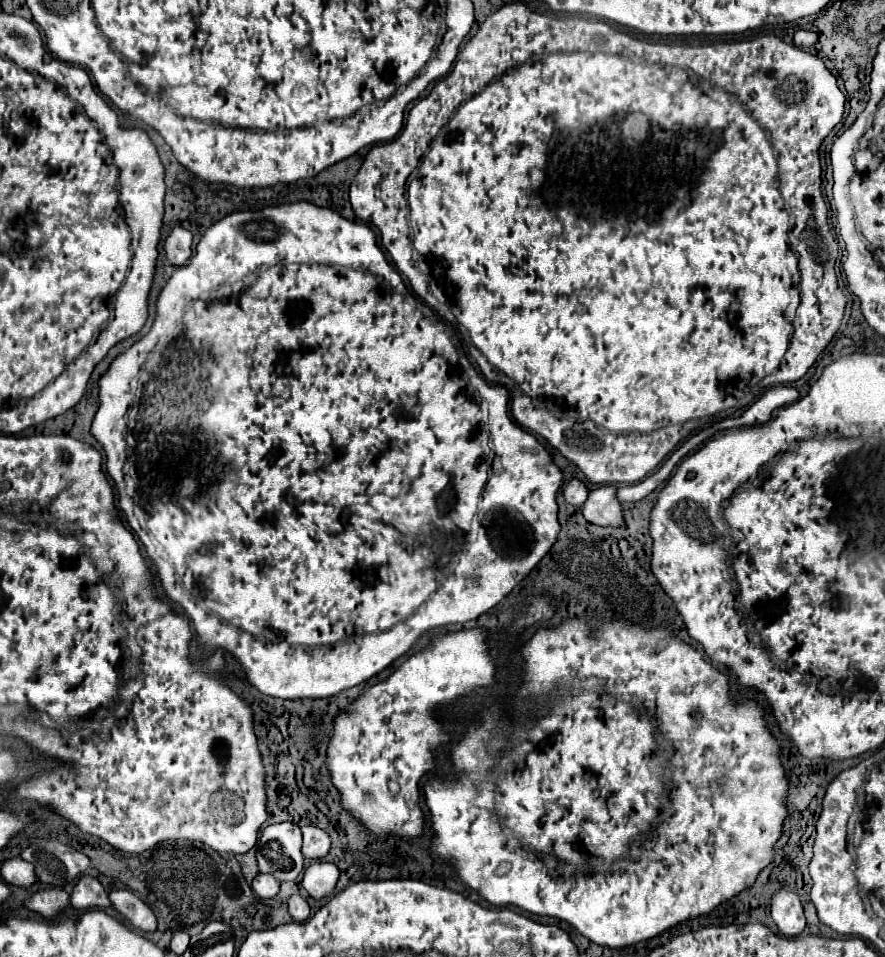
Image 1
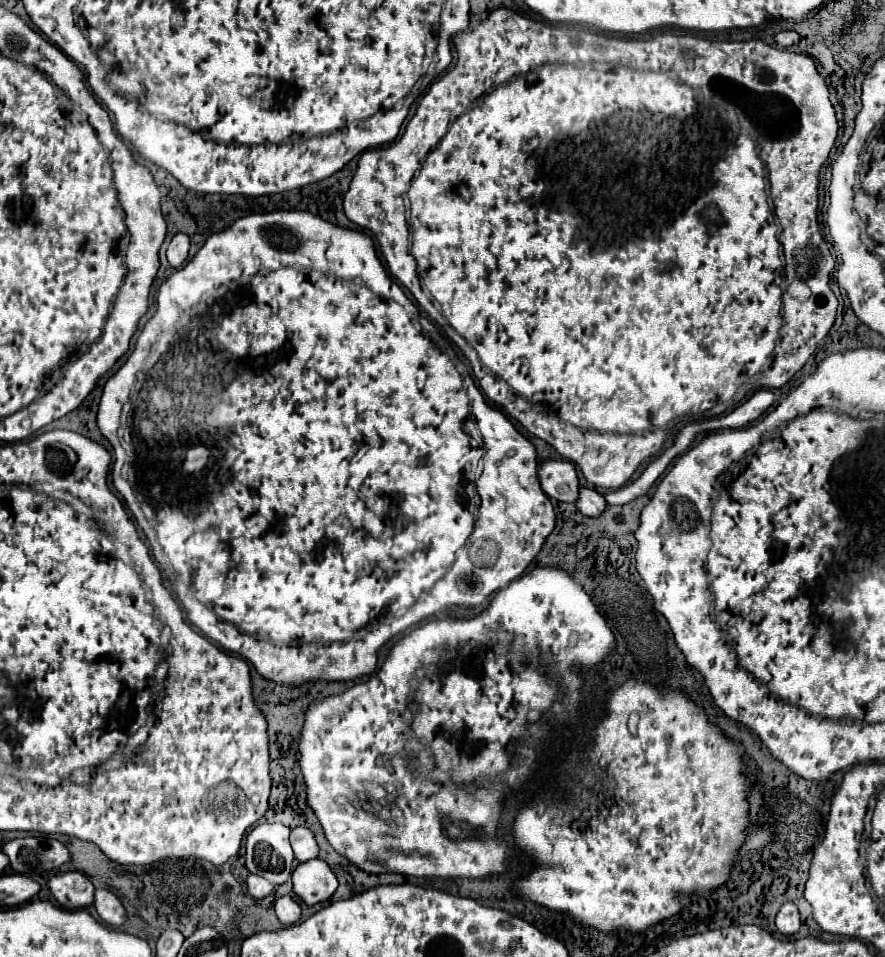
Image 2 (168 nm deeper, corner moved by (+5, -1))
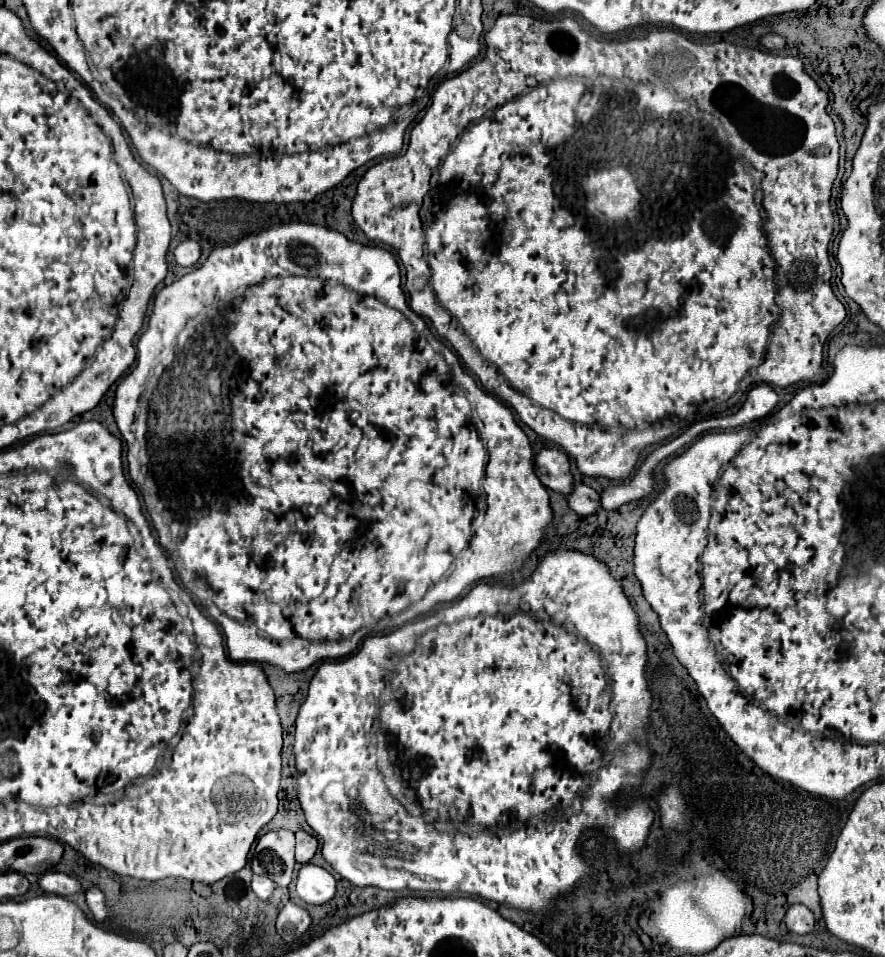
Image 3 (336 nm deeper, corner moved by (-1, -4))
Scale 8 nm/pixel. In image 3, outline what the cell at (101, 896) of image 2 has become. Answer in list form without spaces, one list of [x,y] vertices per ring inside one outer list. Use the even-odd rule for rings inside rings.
[[[90,887],[86,891],[86,903],[94,915],[96,921],[106,921],[108,919],[108,907],[106,907],[106,897],[98,887]]]

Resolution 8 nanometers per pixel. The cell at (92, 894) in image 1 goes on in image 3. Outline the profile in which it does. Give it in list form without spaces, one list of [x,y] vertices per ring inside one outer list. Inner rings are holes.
[[[46,873],[42,879],[40,879],[40,887],[46,891],[46,893],[54,893],[54,895],[62,895],[62,897],[70,897],[70,895],[76,895],[82,885],[78,879],[66,875],[66,873]]]

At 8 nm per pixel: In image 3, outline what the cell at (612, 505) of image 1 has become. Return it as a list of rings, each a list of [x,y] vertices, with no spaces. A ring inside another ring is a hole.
[[[576,485],[568,495],[568,505],[578,515],[594,515],[600,509],[600,495],[588,485]]]

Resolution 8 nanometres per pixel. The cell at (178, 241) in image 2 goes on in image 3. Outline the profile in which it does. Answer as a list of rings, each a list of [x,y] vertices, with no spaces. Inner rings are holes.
[[[186,239],[174,249],[174,257],[176,257],[178,265],[194,267],[196,261],[200,259],[200,245],[196,241],[192,241],[192,239]]]

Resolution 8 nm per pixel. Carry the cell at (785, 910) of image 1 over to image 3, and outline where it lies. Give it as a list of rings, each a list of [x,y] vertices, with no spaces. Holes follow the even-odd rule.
[[[790,905],[786,911],[786,917],[784,917],[784,923],[786,923],[788,931],[798,933],[798,935],[806,935],[814,927],[814,915],[804,905]]]

